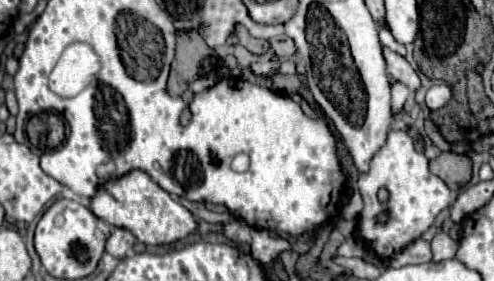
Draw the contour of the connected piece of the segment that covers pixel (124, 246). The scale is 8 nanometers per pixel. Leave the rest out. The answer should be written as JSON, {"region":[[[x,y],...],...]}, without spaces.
{"region":[[[113,228],[111,236],[107,240],[107,248],[105,250],[109,254],[113,254],[115,258],[125,258],[133,250],[135,244],[137,244],[137,238],[129,230],[125,230],[125,228]]]}

